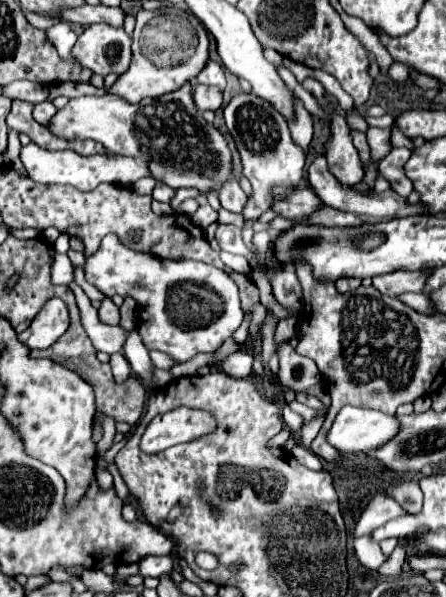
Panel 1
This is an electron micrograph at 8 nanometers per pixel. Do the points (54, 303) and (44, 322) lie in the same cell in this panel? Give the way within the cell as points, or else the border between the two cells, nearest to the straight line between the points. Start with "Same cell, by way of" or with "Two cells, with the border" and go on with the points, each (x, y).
Same cell, by way of (53, 313)

